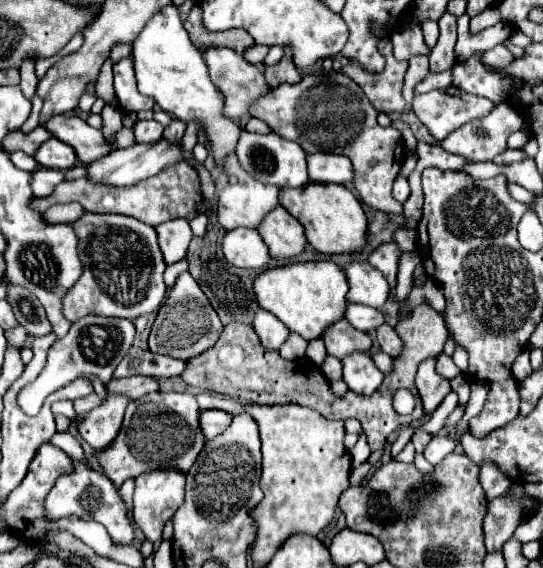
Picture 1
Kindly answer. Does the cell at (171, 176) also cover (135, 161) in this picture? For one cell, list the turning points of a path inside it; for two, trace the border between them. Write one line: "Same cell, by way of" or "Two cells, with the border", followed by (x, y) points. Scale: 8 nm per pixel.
Two cells, with the border (85, 178), (88, 178), (90, 183), (95, 184), (114, 187), (132, 186), (152, 178), (166, 167), (171, 167), (174, 163), (179, 163), (183, 160)

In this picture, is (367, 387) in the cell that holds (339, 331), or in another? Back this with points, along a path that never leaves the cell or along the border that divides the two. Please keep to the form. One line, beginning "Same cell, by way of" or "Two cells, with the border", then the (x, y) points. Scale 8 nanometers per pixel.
Two cells, with the border (342, 360), (345, 359), (345, 356), (351, 355), (355, 352), (371, 353)

